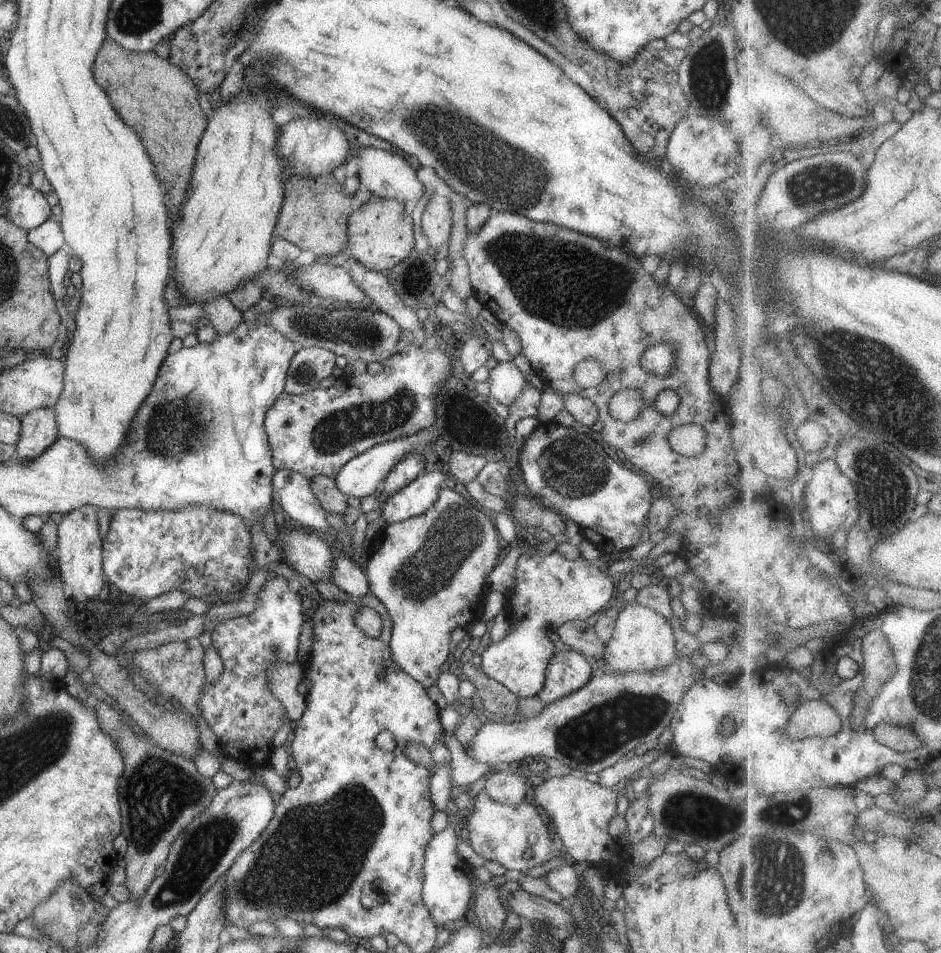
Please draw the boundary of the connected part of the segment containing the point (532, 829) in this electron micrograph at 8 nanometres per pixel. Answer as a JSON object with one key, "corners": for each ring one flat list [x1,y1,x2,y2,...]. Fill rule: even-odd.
{"corners":[[481,790,474,797,474,801,470,819,466,820,462,826,466,827,469,832,468,842,472,850,478,856,483,856,485,861,494,860,506,870,522,872,544,864,556,856,548,826,542,821,536,807,527,803,526,800,506,805,492,800,488,792]]}

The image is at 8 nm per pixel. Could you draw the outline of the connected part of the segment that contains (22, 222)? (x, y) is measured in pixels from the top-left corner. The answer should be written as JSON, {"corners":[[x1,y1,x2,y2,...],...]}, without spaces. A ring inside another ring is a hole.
{"corners":[[30,185,23,186,22,193,12,195,5,203,6,218,22,230,32,230,42,222,53,218,46,195]]}

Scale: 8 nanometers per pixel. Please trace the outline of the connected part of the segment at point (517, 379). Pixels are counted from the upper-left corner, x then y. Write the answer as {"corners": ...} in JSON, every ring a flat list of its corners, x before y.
{"corners":[[512,359,498,361,498,364,489,371,487,381,491,384,491,397,504,406,512,404,526,386,525,375,514,365]]}

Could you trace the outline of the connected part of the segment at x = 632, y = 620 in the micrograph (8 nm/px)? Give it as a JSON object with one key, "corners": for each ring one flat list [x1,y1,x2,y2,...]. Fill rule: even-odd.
{"corners":[[636,602,622,605,615,620,614,630,610,640,606,644,602,660,605,662,604,670,610,672,652,672,652,670,664,670,666,666,672,664,675,655,675,636,674,630,669,620,662,614,650,610]]}

